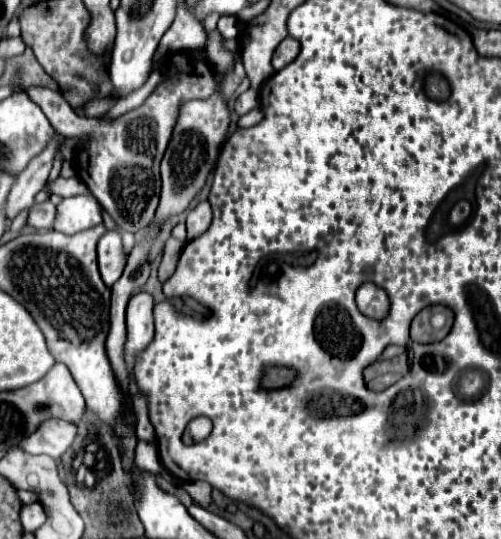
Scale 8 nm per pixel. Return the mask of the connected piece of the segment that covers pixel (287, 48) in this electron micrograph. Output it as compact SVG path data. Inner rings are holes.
M286 38L280 42L280 46L276 48L272 57L272 66L275 71L282 70L284 66L288 66L296 56L300 54L300 42L294 38Z

